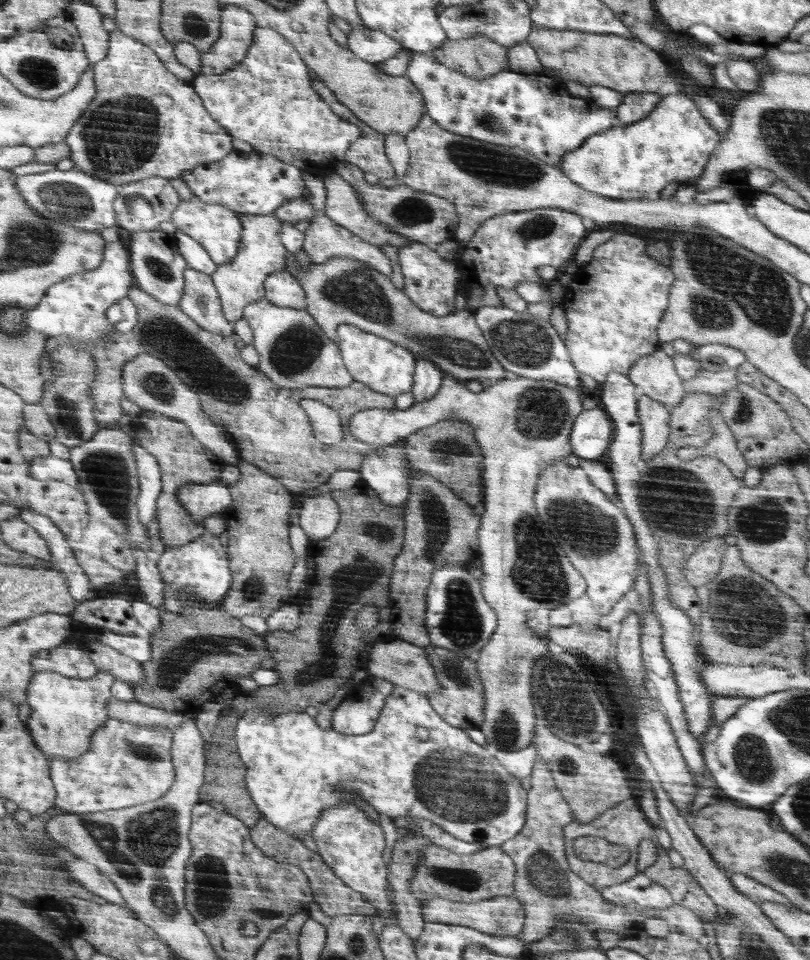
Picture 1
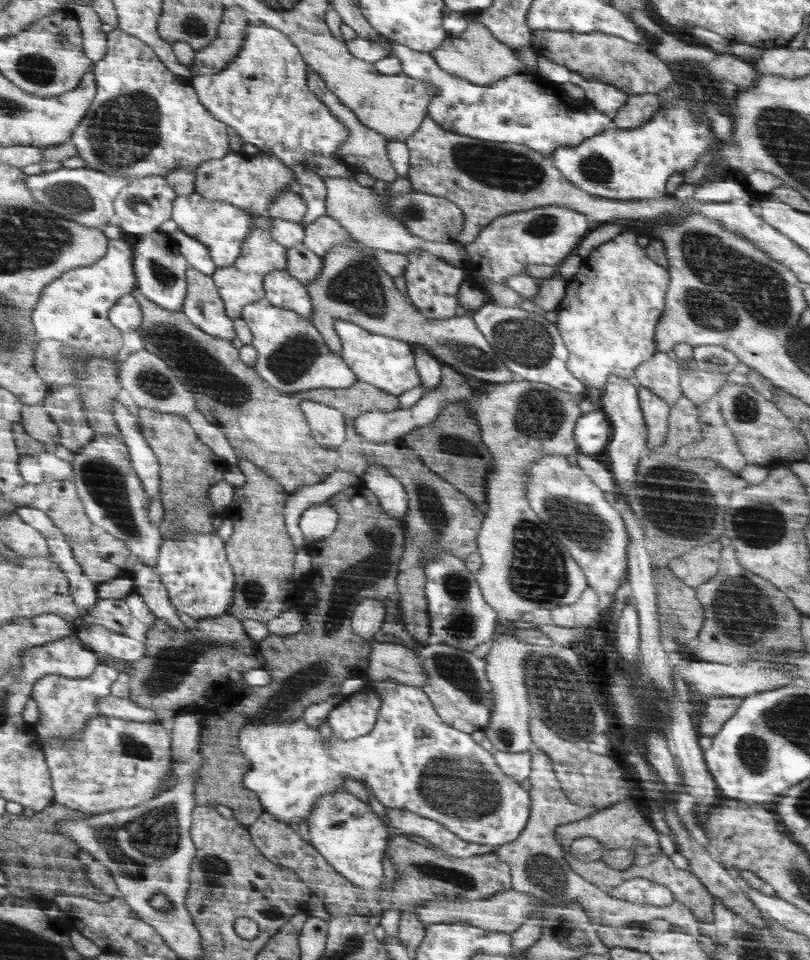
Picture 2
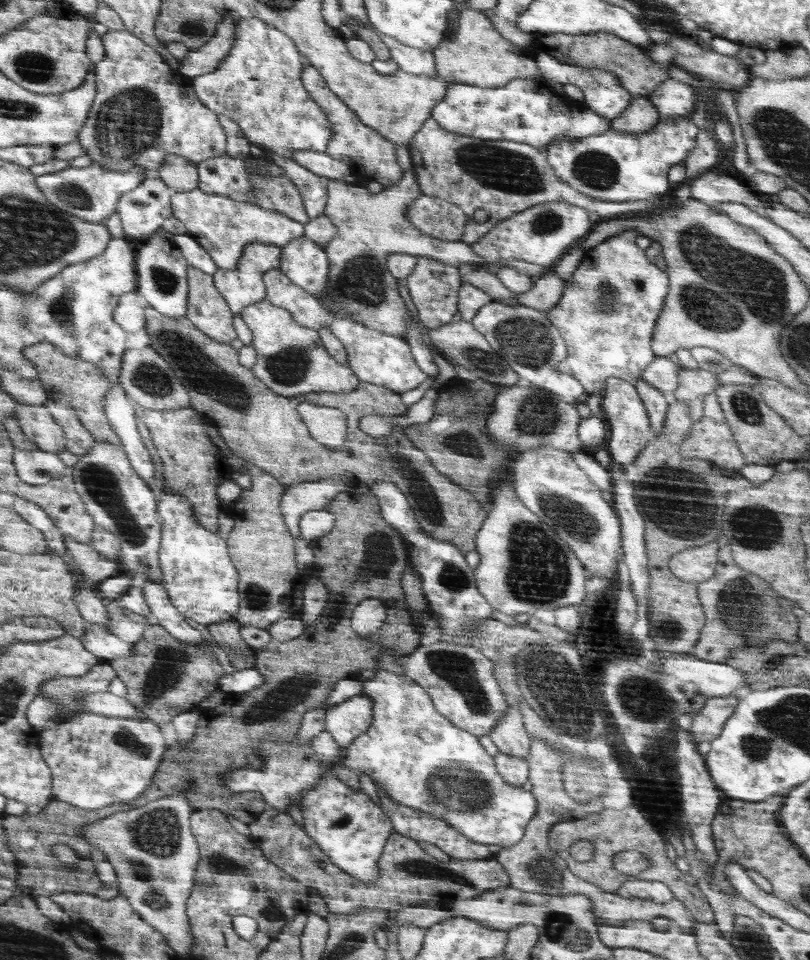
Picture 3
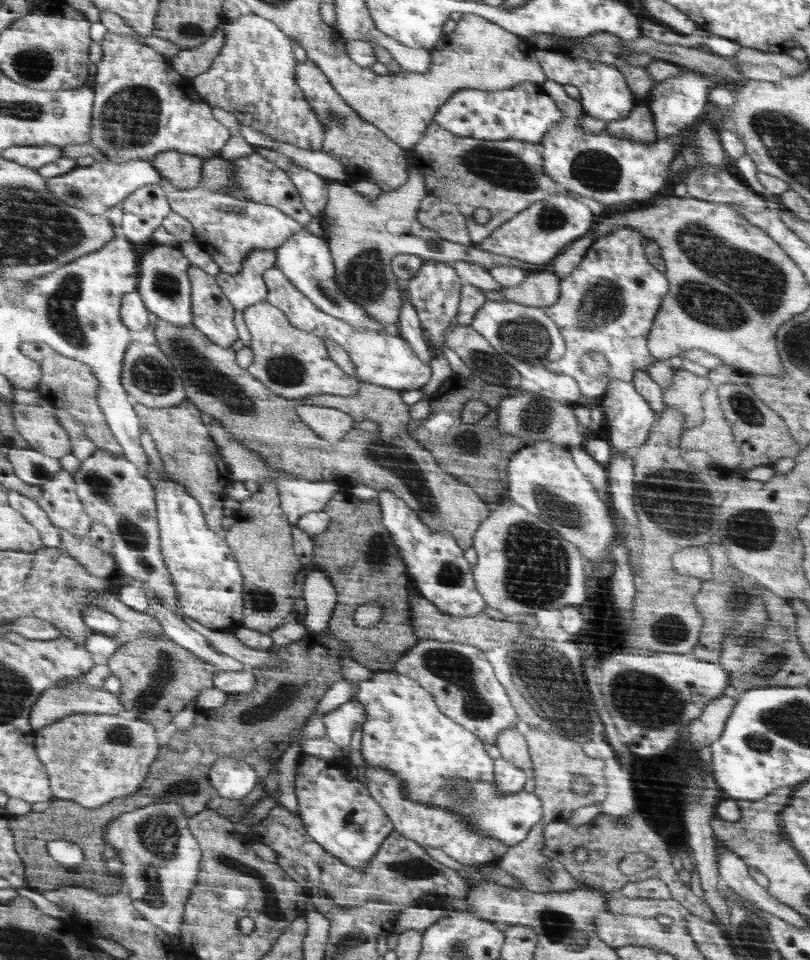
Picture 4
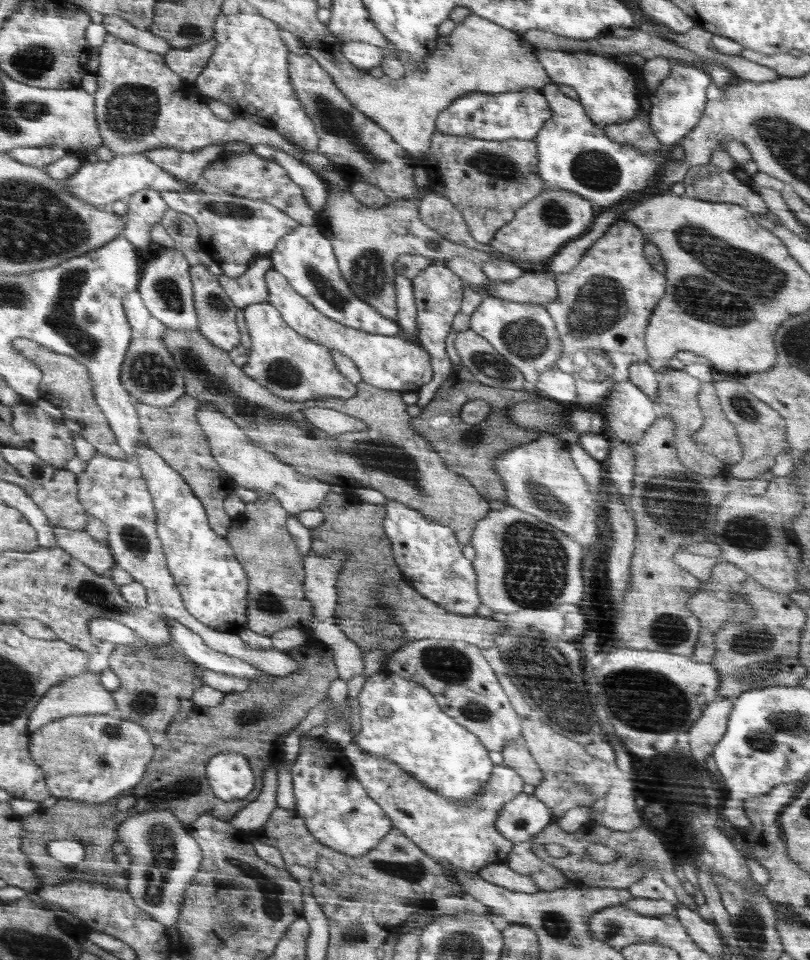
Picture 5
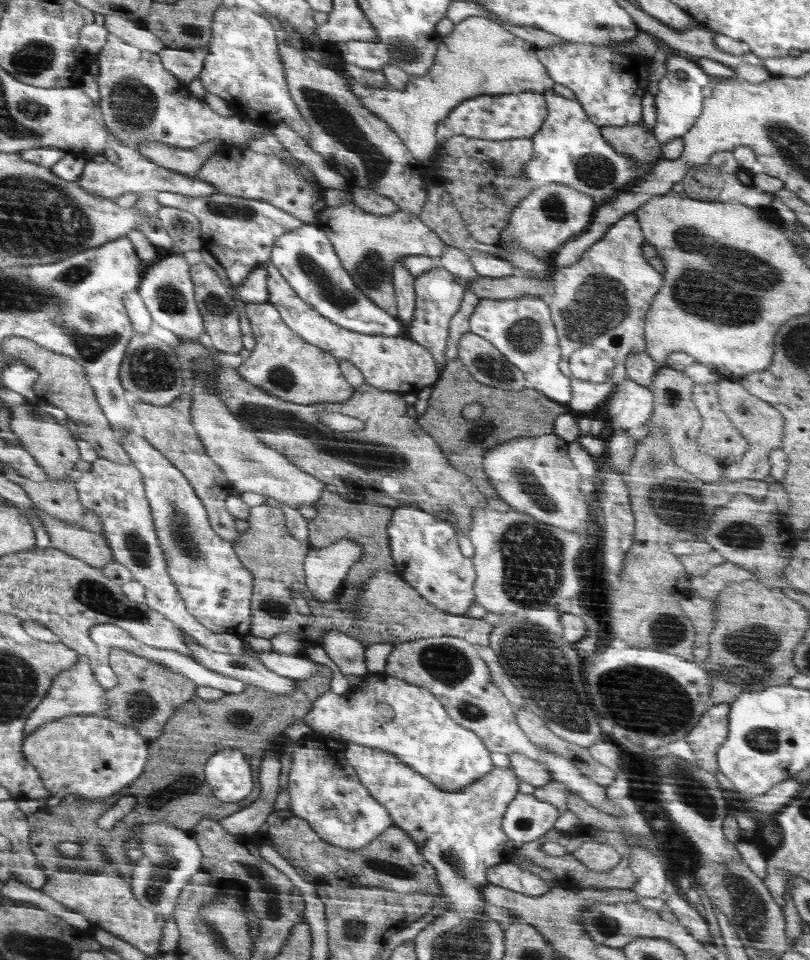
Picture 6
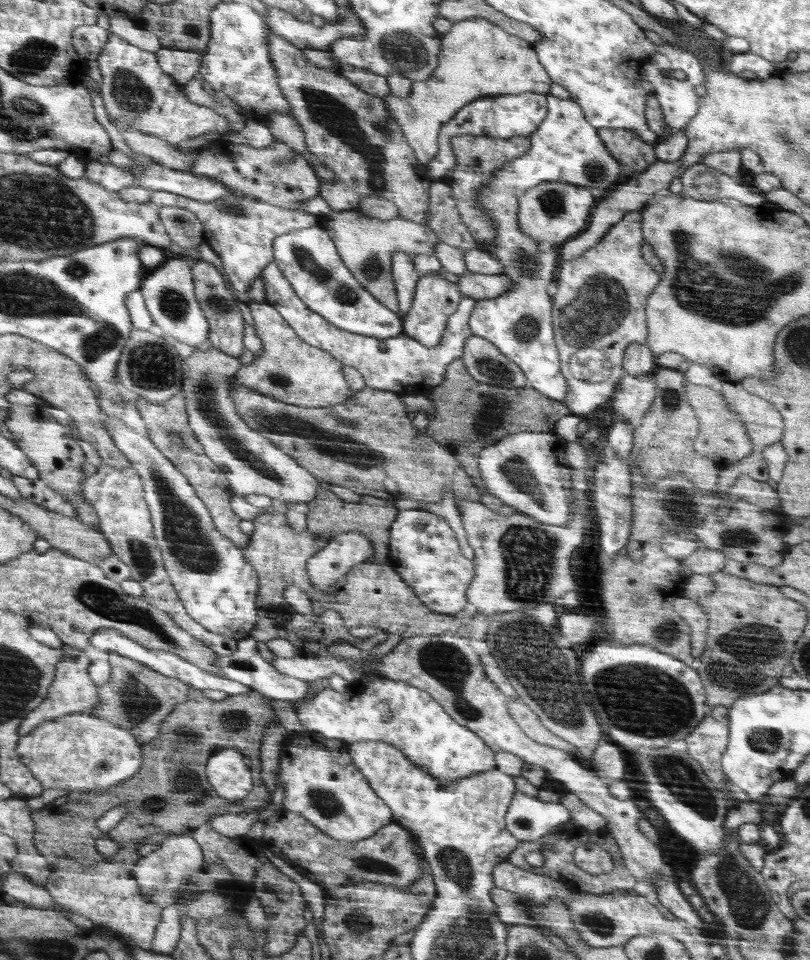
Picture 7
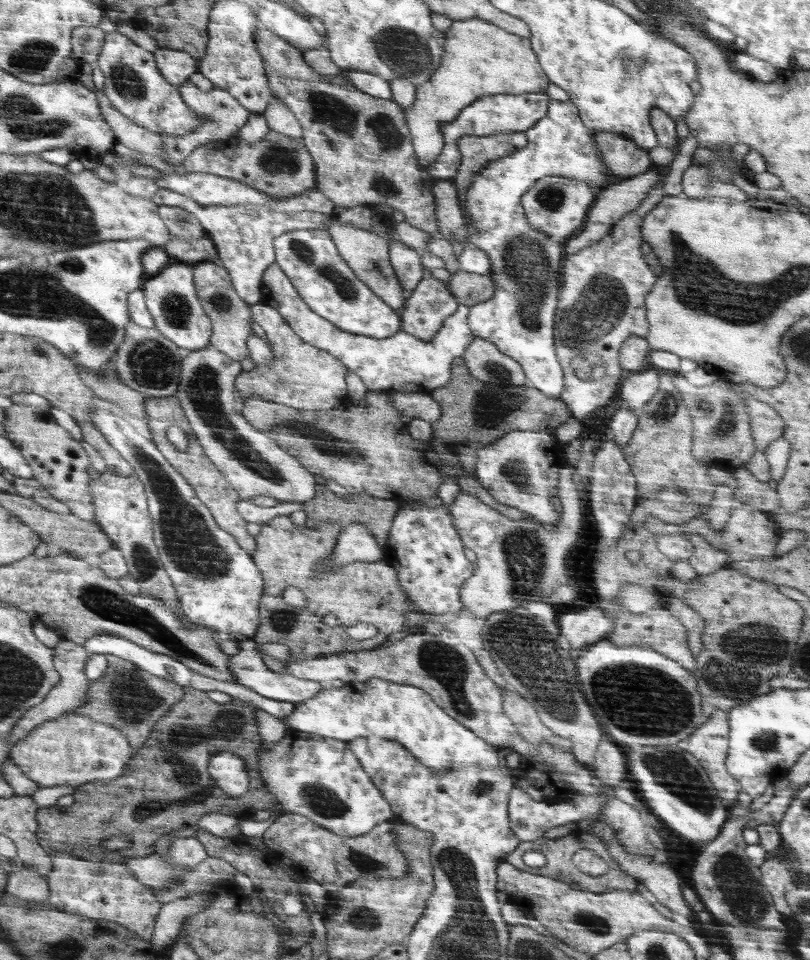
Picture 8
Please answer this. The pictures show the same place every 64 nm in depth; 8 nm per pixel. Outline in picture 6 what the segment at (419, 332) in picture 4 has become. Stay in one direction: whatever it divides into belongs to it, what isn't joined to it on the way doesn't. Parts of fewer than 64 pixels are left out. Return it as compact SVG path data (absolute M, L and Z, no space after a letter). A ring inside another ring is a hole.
M401 258L394 266L396 316L404 325L408 325L415 311L415 276L412 276Z

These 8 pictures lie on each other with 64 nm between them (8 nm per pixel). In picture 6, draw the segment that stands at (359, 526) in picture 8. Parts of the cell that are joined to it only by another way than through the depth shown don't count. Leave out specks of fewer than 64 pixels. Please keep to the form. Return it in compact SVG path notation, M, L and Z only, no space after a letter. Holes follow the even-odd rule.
M343 539L324 549L312 549L305 560L307 589L320 603L335 602L348 569L362 556L364 547Z

